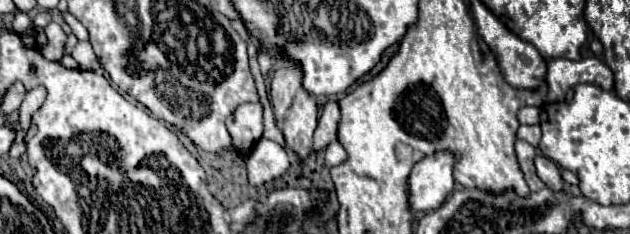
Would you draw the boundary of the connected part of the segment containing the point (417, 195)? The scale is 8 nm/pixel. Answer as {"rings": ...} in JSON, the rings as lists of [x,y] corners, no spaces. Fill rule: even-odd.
{"rings":[[[434,153],[420,159],[408,175],[410,211],[434,211],[454,187],[454,155]]]}

